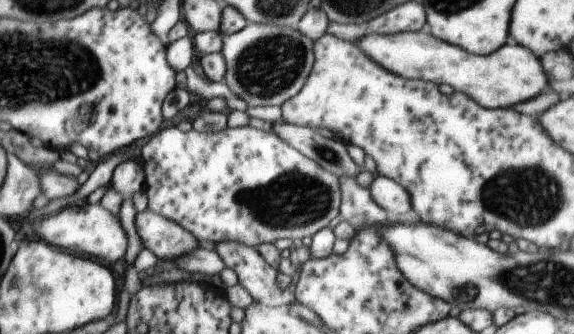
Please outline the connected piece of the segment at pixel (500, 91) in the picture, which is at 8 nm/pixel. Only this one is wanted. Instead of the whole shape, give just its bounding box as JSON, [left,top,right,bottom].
[352,31,549,108]

